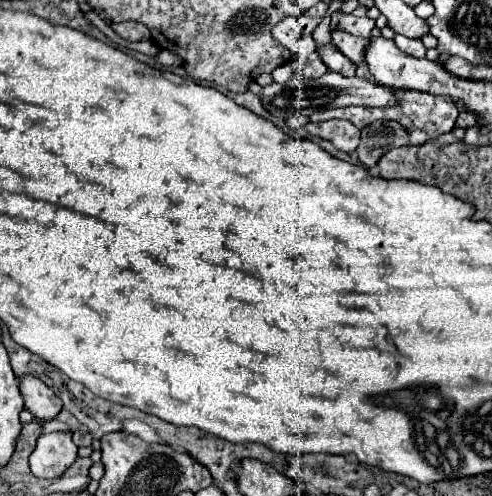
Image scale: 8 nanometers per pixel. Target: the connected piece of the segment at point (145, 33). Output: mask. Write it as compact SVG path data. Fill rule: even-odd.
M119 22L119 24L111 24L111 28L125 40L149 40L151 34L149 30L141 24L141 22Z

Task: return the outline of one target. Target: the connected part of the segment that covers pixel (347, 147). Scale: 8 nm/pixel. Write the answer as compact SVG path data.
M325 120L325 122L309 122L307 126L303 126L303 130L307 130L313 136L331 140L335 144L335 148L351 152L359 146L359 128L355 128L351 122L347 120Z

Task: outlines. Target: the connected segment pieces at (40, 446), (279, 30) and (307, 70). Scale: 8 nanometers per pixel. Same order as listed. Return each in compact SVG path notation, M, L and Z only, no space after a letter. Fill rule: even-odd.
M53 432L39 436L29 464L37 478L61 476L77 458L77 446L71 432Z
M303 14L287 16L285 20L273 26L273 38L285 48L289 48L295 54L295 58L307 60L315 50L313 30L317 24L319 24L317 18L313 20Z
M313 56L313 58L303 66L301 76L305 76L305 78L319 78L319 76L323 76L325 72L327 72L327 66L319 60L319 56Z

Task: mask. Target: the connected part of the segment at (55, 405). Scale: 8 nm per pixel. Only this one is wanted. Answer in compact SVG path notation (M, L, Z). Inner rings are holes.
M23 376L19 380L19 390L25 400L25 408L37 420L53 420L61 410L61 400L43 384L43 380L35 380L33 376Z

